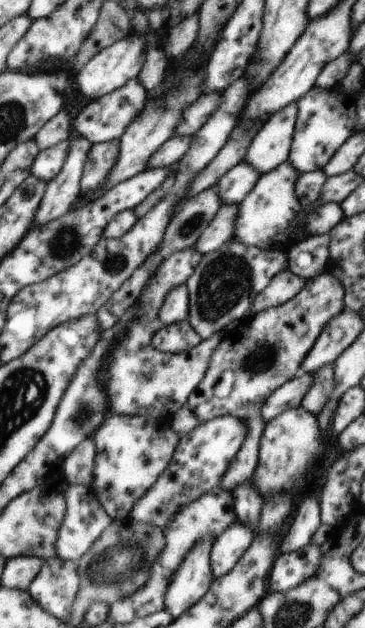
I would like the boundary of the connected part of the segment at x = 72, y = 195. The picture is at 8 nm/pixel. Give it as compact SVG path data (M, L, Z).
M76 134L71 137L62 170L46 184L46 192L36 213L34 227L65 215L81 197L80 181L92 145L92 141L86 137Z

